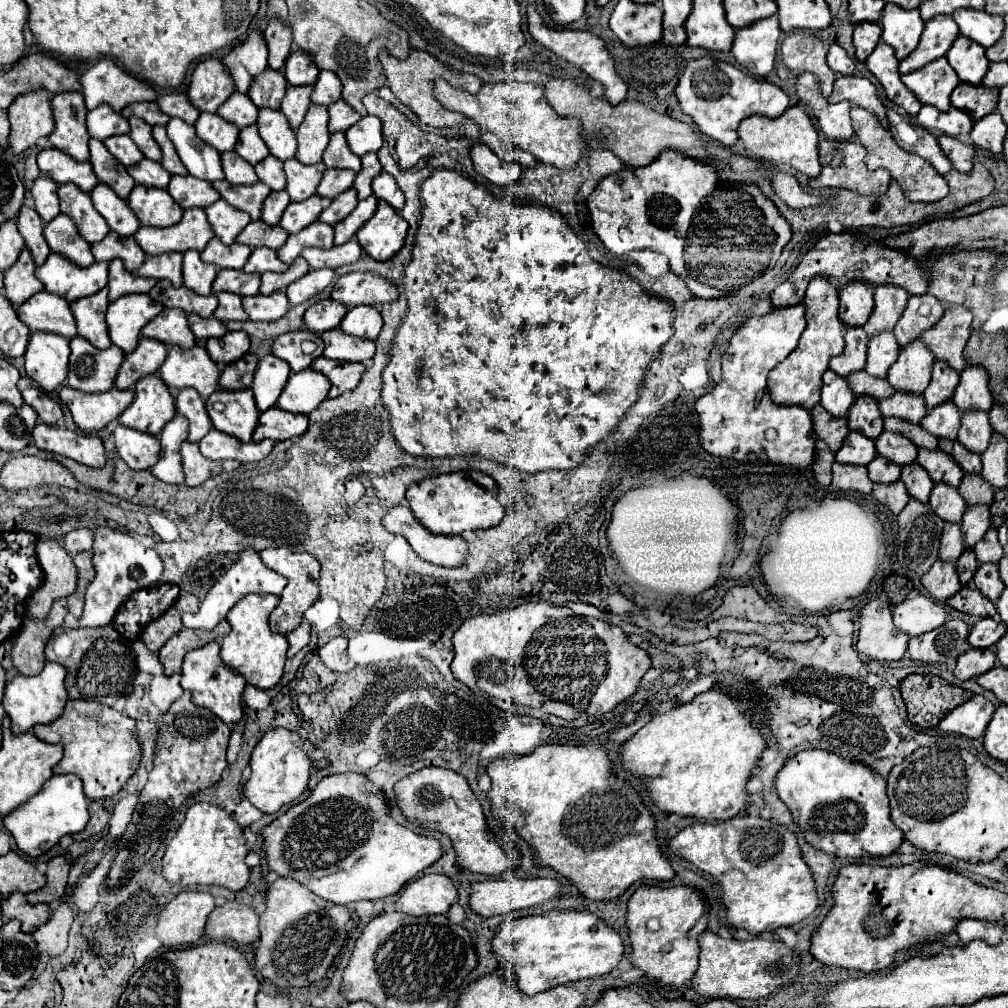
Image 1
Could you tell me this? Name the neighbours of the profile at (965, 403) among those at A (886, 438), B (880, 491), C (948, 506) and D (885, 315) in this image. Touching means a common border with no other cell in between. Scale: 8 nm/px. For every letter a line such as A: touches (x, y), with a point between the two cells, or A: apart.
A: apart
B: apart
C: apart
D: apart

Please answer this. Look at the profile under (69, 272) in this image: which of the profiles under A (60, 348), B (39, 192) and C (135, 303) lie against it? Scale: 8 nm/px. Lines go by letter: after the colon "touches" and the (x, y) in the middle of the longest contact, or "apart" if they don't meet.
A: apart
B: apart
C: apart

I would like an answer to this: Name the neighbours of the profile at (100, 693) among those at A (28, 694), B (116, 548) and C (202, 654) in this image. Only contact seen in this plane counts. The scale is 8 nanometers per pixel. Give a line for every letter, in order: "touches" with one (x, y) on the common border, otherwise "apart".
A: touches (65, 674)
B: touches (96, 627)
C: apart

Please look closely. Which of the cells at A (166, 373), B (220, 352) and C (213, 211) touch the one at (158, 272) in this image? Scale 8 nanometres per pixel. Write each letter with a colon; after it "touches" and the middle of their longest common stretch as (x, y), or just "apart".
A: apart
B: apart
C: apart

